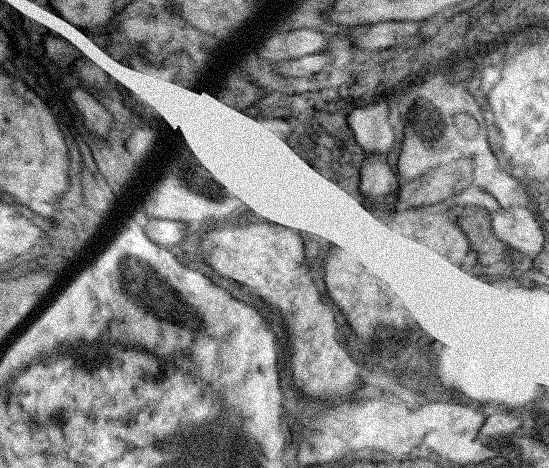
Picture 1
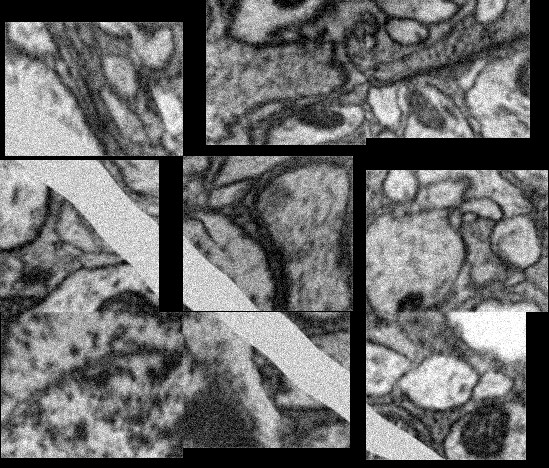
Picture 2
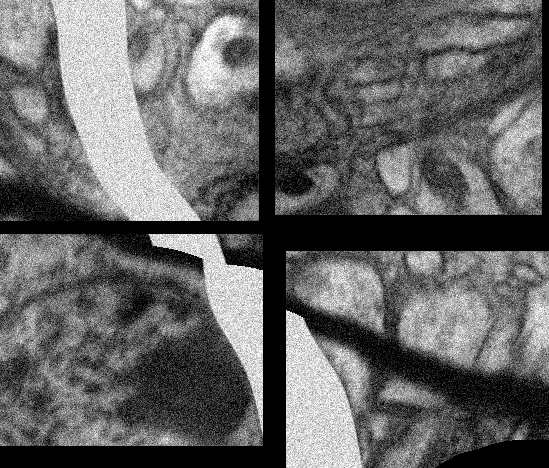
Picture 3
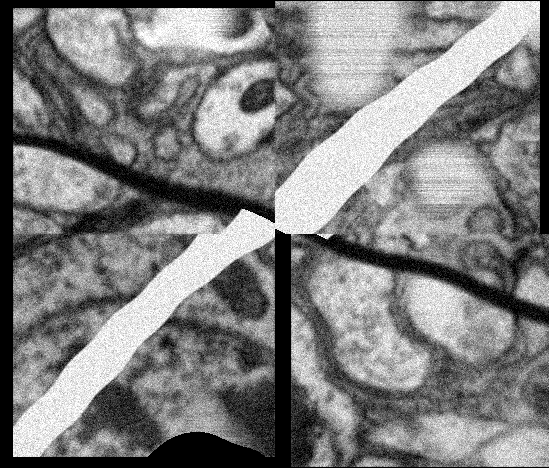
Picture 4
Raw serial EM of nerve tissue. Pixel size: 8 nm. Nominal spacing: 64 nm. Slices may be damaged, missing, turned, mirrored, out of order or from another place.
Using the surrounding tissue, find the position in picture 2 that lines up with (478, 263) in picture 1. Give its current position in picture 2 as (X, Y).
(471, 275)

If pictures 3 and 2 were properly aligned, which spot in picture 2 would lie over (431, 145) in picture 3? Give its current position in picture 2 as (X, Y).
(415, 93)

